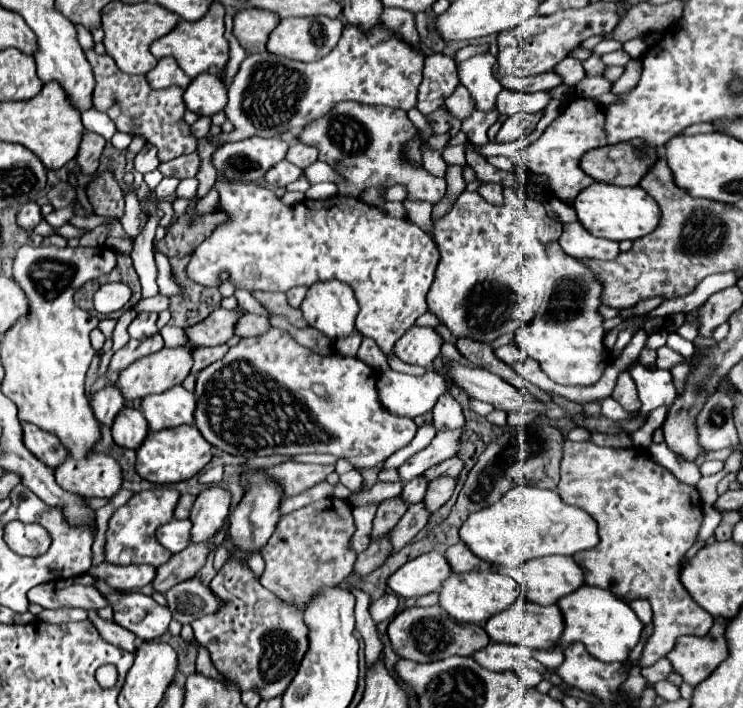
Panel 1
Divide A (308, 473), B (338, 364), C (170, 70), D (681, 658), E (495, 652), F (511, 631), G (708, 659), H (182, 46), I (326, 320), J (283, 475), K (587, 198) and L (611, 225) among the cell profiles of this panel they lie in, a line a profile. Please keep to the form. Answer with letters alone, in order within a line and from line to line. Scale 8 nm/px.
A J
B
C
D G
E
F
H
I
K L

